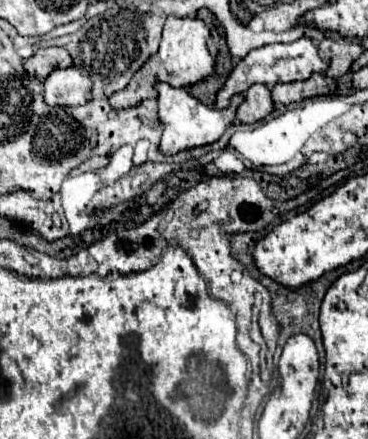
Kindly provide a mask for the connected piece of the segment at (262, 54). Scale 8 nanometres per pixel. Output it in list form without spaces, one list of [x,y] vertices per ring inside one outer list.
[[[301,38],[295,40],[291,44],[267,44],[261,48],[251,50],[229,74],[227,82],[223,84],[223,88],[217,92],[215,98],[215,106],[221,110],[227,106],[227,100],[233,94],[243,94],[249,86],[253,84],[267,84],[269,88],[275,86],[277,82],[295,82],[295,80],[307,80],[311,74],[315,72],[325,72],[327,70],[327,62],[319,58],[317,54],[317,46],[309,40],[309,38]]]

